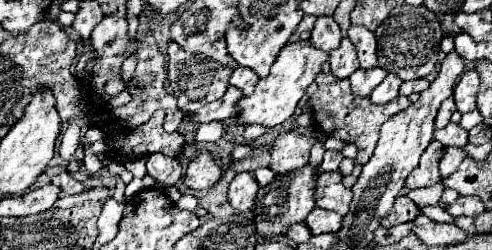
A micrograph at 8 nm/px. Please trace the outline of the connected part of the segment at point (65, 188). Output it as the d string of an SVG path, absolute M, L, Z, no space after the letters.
M65 170L65 172L61 172L61 174L57 174L51 182L53 182L55 186L59 186L59 188L61 188L61 198L63 198L63 196L77 194L77 192L83 192L83 190L85 190L85 184L83 184L83 182L79 182L79 180L75 180L67 170Z

